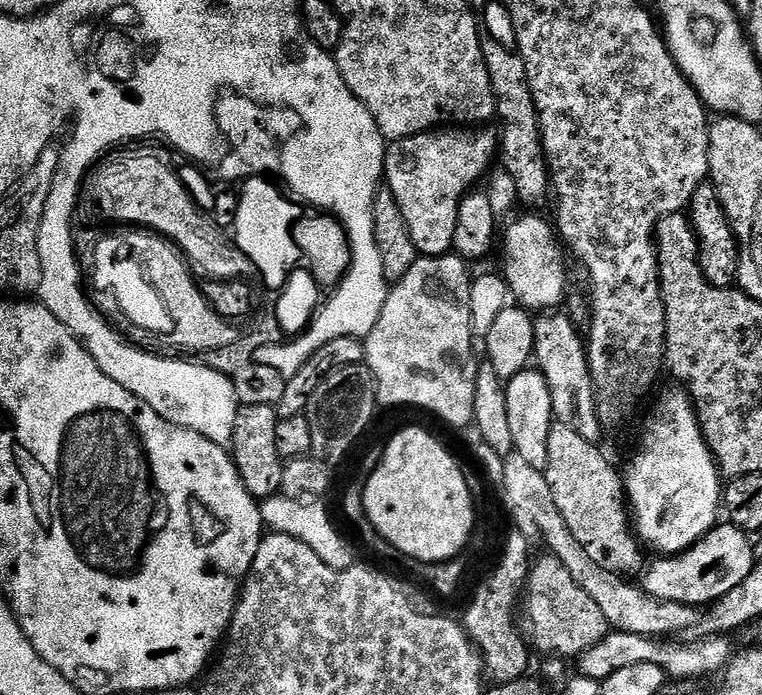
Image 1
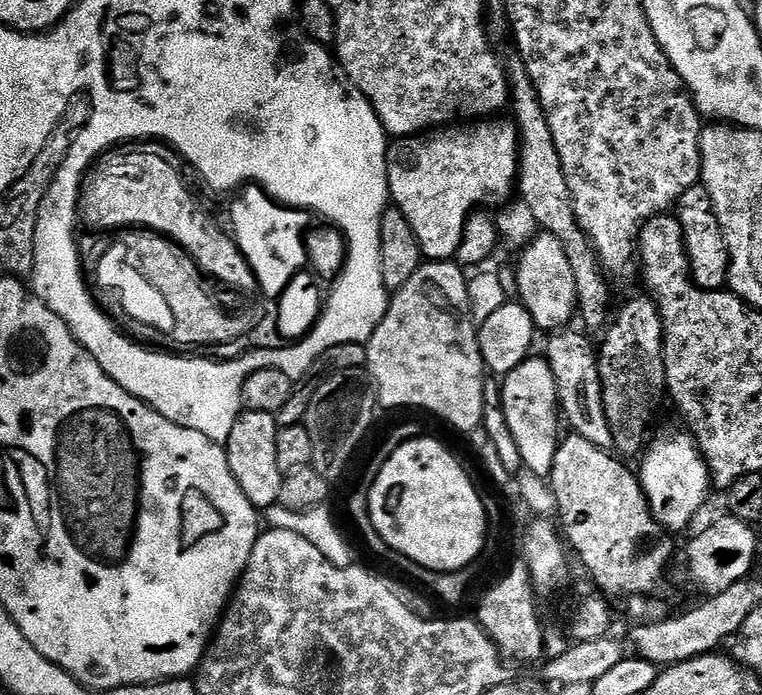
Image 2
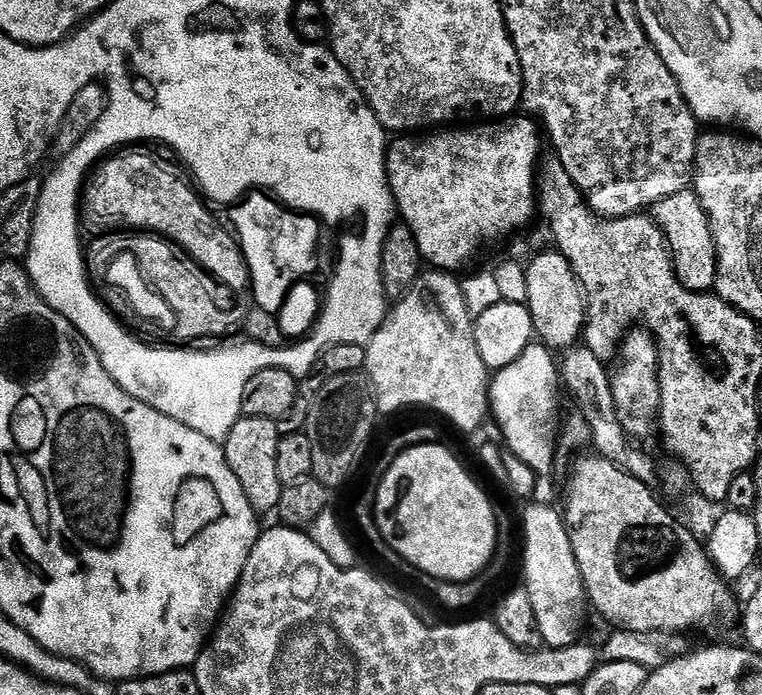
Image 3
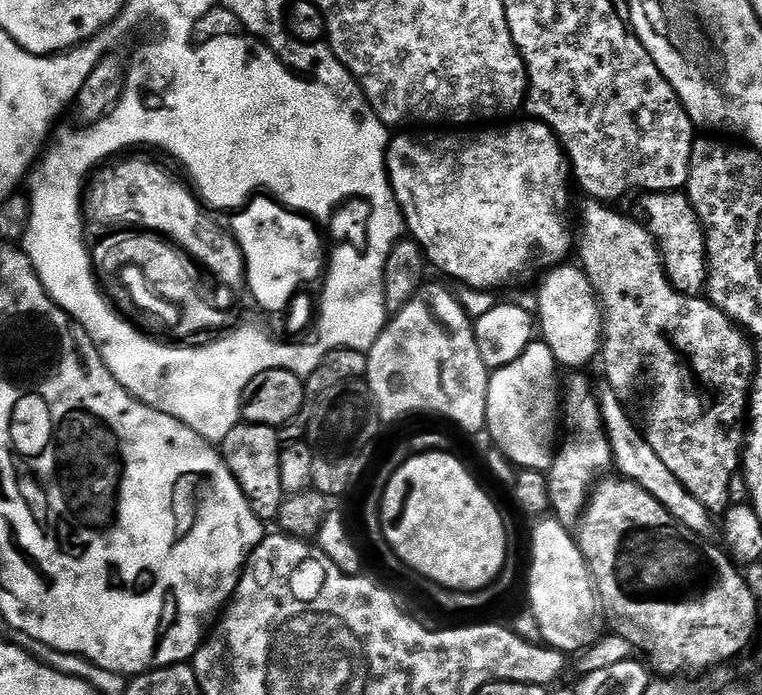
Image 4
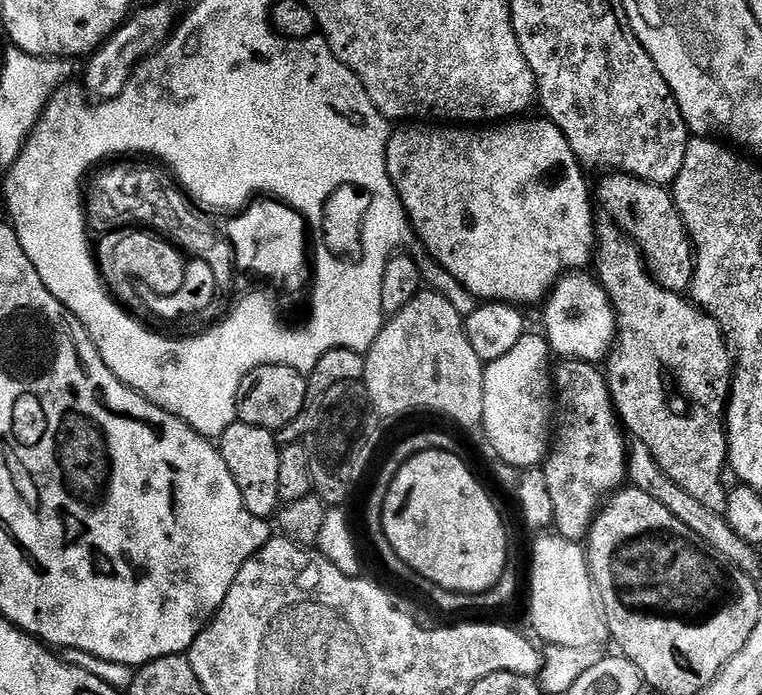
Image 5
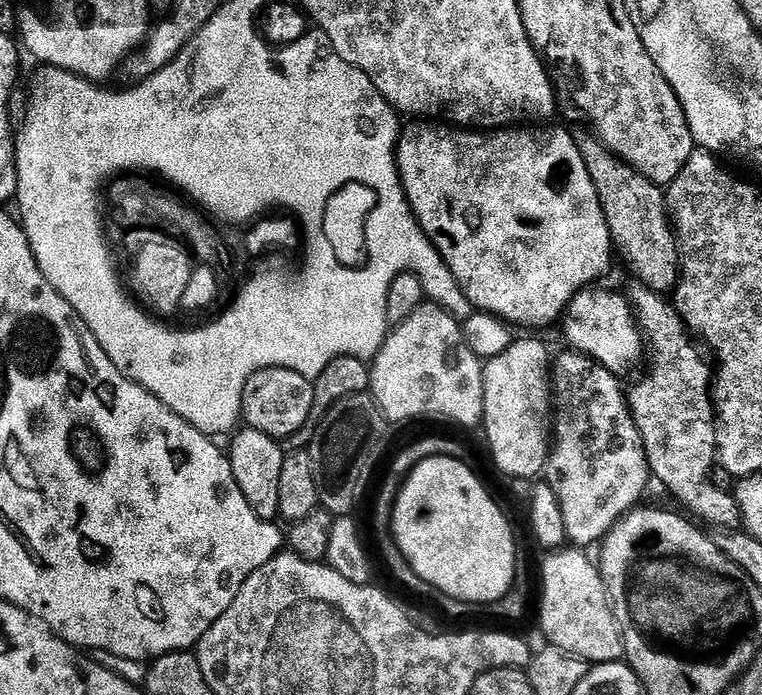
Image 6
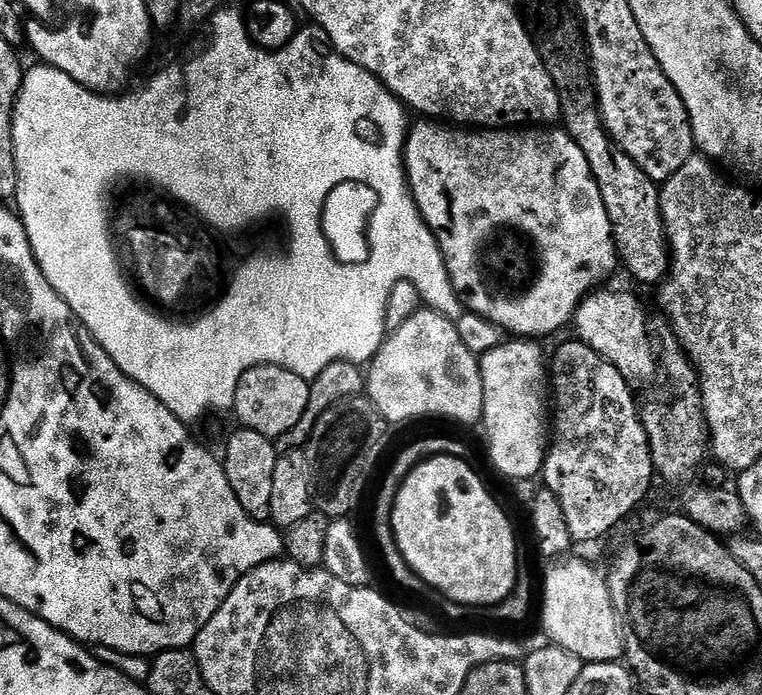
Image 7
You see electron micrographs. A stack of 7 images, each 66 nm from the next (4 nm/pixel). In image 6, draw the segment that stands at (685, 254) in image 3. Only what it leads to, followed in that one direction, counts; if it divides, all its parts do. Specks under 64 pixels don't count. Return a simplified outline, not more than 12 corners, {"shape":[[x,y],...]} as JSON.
{"shape":[[605,155],[602,199],[639,283],[675,293],[682,257],[666,192]]}

